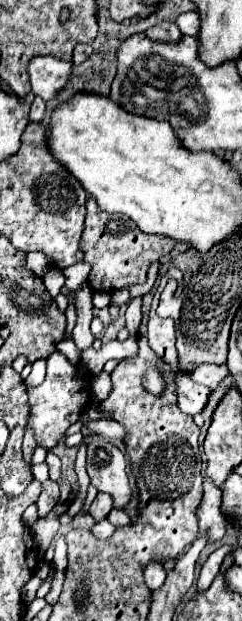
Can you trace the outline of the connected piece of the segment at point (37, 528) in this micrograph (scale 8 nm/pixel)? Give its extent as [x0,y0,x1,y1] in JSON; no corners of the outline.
[32,503,70,553]

